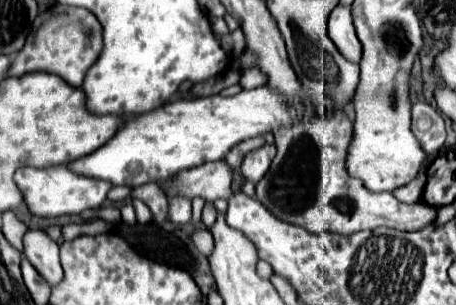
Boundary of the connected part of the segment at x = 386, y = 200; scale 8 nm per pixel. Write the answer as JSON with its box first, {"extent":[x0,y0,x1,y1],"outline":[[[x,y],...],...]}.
{"extent":[257,111,437,235],"outline":[[[337,111],[335,115],[319,115],[311,123],[301,123],[299,127],[283,129],[275,135],[277,155],[271,163],[271,171],[267,171],[265,179],[257,183],[257,199],[281,221],[305,227],[313,233],[341,233],[351,235],[363,229],[391,227],[399,231],[419,231],[431,225],[437,219],[437,207],[423,203],[401,203],[393,193],[373,193],[369,191],[361,179],[349,175],[345,161],[349,155],[349,145],[353,139],[353,121],[345,111]]]}

